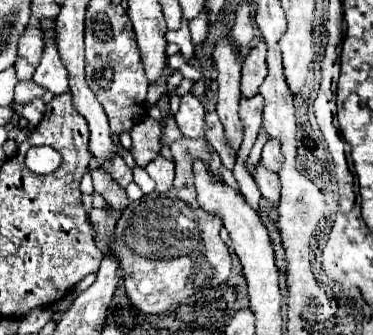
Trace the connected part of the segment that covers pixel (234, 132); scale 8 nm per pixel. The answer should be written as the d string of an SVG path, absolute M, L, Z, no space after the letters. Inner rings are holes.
M229 37L219 39L215 53L215 67L219 71L217 83L217 115L225 127L227 143L231 143L231 149L237 153L239 145L243 141L243 123L239 119L239 81L241 81L241 61L235 55Z

